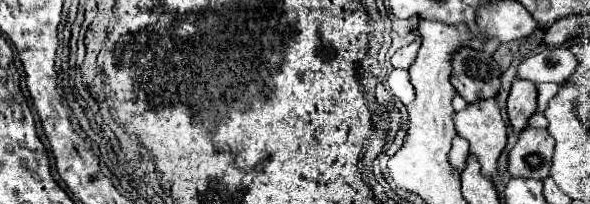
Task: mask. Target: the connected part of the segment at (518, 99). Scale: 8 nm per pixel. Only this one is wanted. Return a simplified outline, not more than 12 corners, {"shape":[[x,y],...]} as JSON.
{"shape":[[514,80],[508,118],[516,132],[536,112],[532,80]]}

